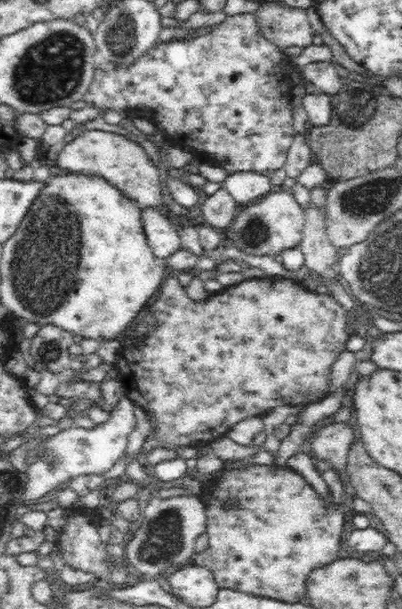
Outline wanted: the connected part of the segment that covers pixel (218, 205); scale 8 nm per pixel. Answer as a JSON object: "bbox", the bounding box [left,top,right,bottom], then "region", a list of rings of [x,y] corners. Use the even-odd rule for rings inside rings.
{"bbox":[201,186,239,228],"region":[[[222,186],[213,195],[209,195],[201,206],[203,217],[209,226],[227,228],[239,212],[235,201]]]}

